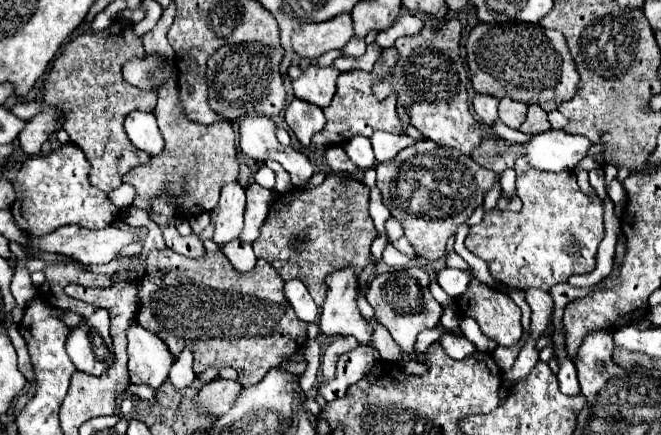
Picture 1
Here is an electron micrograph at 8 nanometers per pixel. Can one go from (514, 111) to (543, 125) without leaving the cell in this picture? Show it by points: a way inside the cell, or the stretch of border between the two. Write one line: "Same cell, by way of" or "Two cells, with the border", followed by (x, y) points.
Two cells, with the border (519, 129), (521, 127), (521, 124), (523, 124), (523, 122), (525, 121), (528, 105)

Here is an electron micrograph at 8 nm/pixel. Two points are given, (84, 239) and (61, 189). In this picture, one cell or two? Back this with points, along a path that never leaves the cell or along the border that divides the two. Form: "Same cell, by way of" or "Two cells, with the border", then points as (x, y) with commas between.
Two cells, with the border (26, 235), (40, 239), (40, 237), (45, 237), (57, 228), (65, 227), (66, 225), (77, 225), (86, 229), (103, 229), (111, 225)

